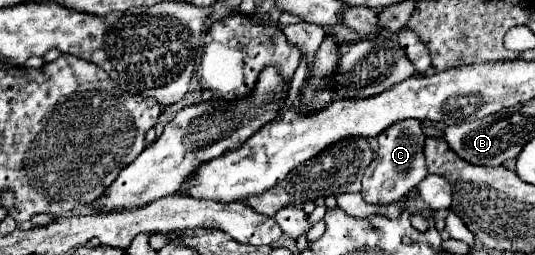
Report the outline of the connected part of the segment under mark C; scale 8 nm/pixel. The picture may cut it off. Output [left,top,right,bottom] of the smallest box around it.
[361,120,427,204]

